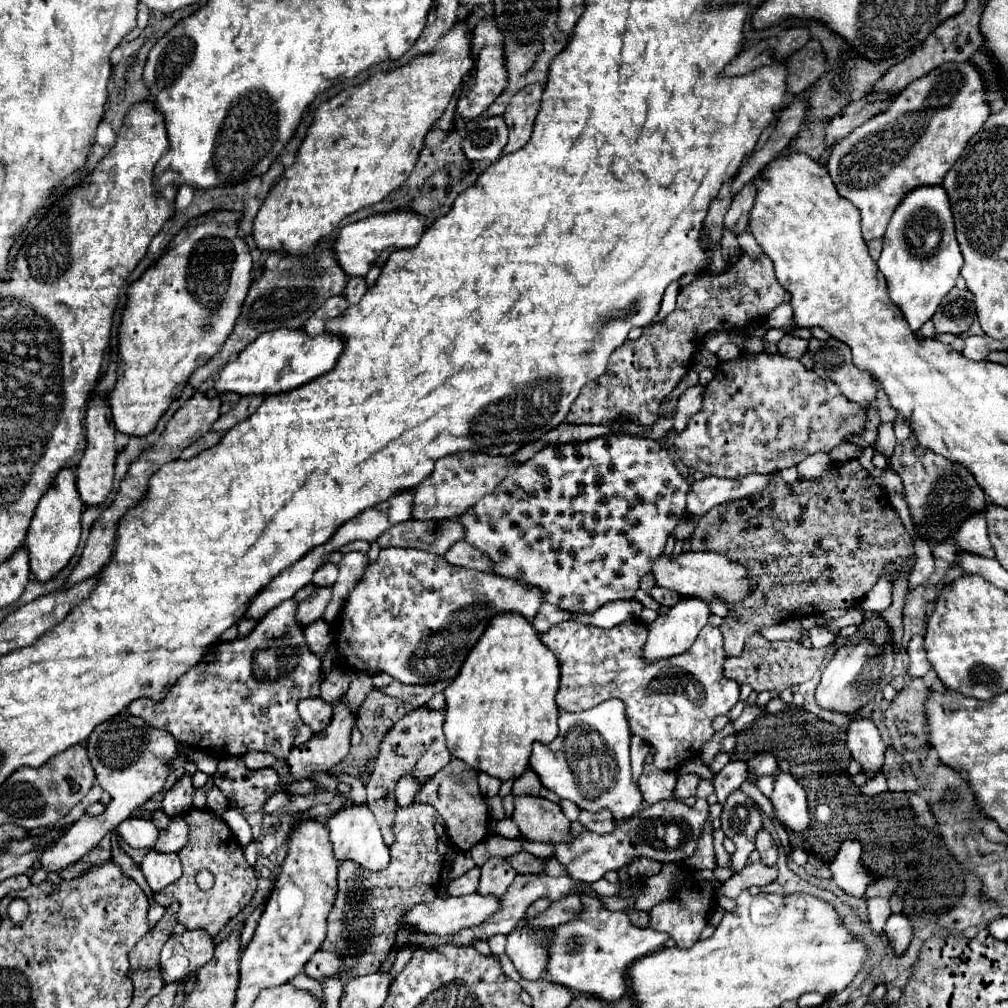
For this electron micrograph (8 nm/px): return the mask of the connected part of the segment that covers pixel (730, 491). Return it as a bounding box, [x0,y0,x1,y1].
[687,475,769,517]

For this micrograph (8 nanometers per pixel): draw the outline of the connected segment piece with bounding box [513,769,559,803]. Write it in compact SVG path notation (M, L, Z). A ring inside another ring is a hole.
M527 769L515 783L513 783L513 795L515 797L521 797L521 795L533 795L533 797L543 797L547 801L553 801L553 803L559 803L559 797L555 793L551 793L549 789L545 789L539 781L539 777Z

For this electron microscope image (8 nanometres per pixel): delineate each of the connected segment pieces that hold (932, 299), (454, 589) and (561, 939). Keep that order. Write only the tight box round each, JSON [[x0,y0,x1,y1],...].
[[877,187,963,333],[335,549,543,685],[545,895,669,1003]]

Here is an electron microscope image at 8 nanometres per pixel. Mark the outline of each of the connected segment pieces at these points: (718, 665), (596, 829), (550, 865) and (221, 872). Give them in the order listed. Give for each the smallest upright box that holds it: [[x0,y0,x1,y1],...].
[[539,619,739,769],[577,811,615,835],[543,857,567,877],[153,807,257,939]]

